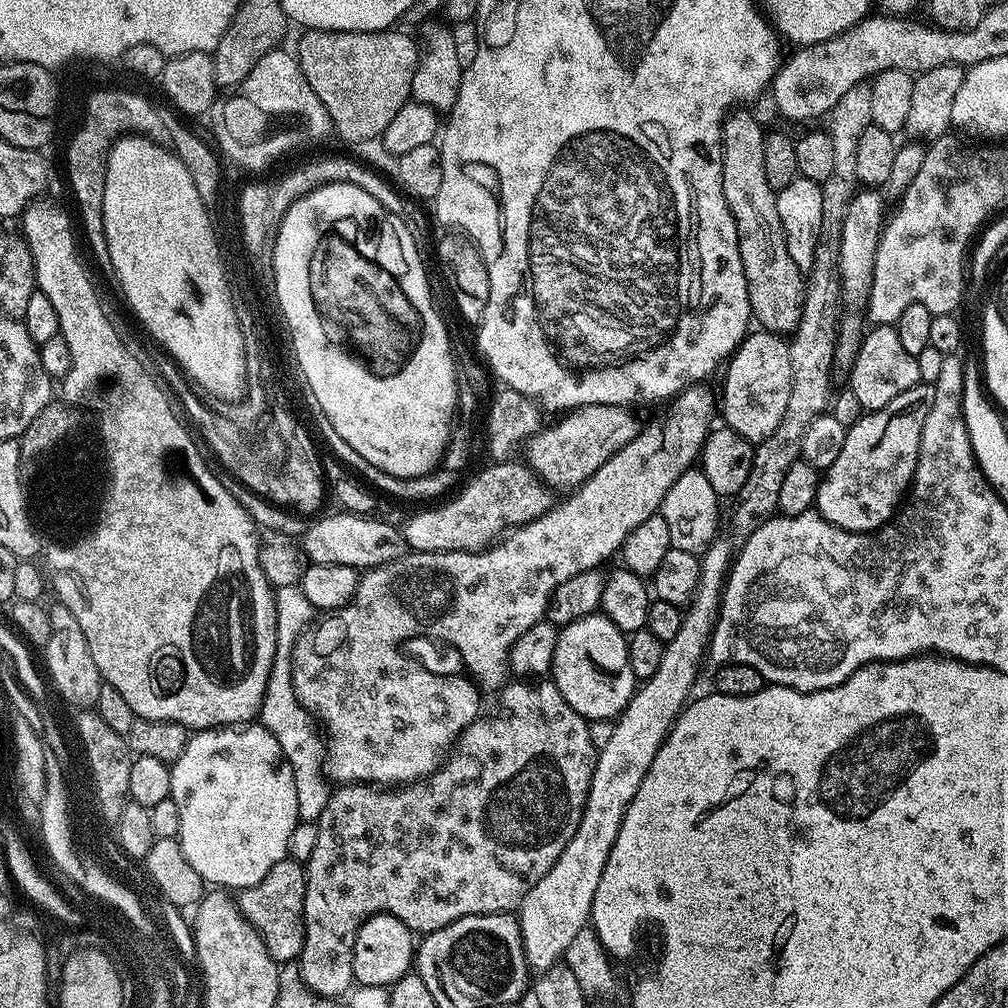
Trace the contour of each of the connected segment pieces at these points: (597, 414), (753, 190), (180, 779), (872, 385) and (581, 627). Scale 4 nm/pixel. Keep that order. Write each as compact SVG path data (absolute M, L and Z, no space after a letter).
M581 404L573 407L567 414L559 417L557 424L553 428L548 426L541 427L535 436L529 439L526 445L526 463L541 480L550 488L559 490L559 488L571 489L573 486L579 486L584 481L590 479L594 473L599 470L604 463L611 458L626 442L630 442L640 433L641 421L636 421L636 416L631 412L631 407L619 404Z
M736 110L725 119L720 137L720 149L722 150L722 194L726 194L726 206L730 210L730 214L734 218L734 226L740 241L738 242L738 250L742 254L742 270L746 274L746 286L750 294L750 306L752 314L757 324L765 332L774 332L777 334L791 334L795 332L798 322L800 321L800 308L804 304L804 290L806 287L805 273L794 262L794 258L790 258L790 250L786 250L786 242L784 241L784 231L782 230L782 222L778 218L778 202L776 201L776 193L770 186L770 182L766 182L766 170L762 167L762 150L764 149L765 129L760 129L760 124L751 116L750 113L744 112L748 110Z
M256 722L247 726L205 728L189 735L182 758L171 765L171 770L170 798L178 806L182 854L186 854L186 862L190 862L209 885L224 890L249 888L266 878L270 866L288 856L290 834L294 834L300 820L298 790L294 790L290 762L286 762L274 734Z
M891 324L869 327L854 358L852 373L846 378L847 387L854 390L854 395L858 397L858 402L862 402L865 413L877 412L882 410L882 406L890 406L890 402L894 402L898 394L910 390L918 383L921 383L921 378L916 356L902 347L895 327Z
M603 614L584 616L581 620L575 620L573 624L567 624L565 628L557 631L550 679L556 683L568 705L589 722L611 721L619 717L625 706L632 701L632 694L638 687L634 670L630 670L625 633L620 632L618 626L614 626L614 622L610 622Z

